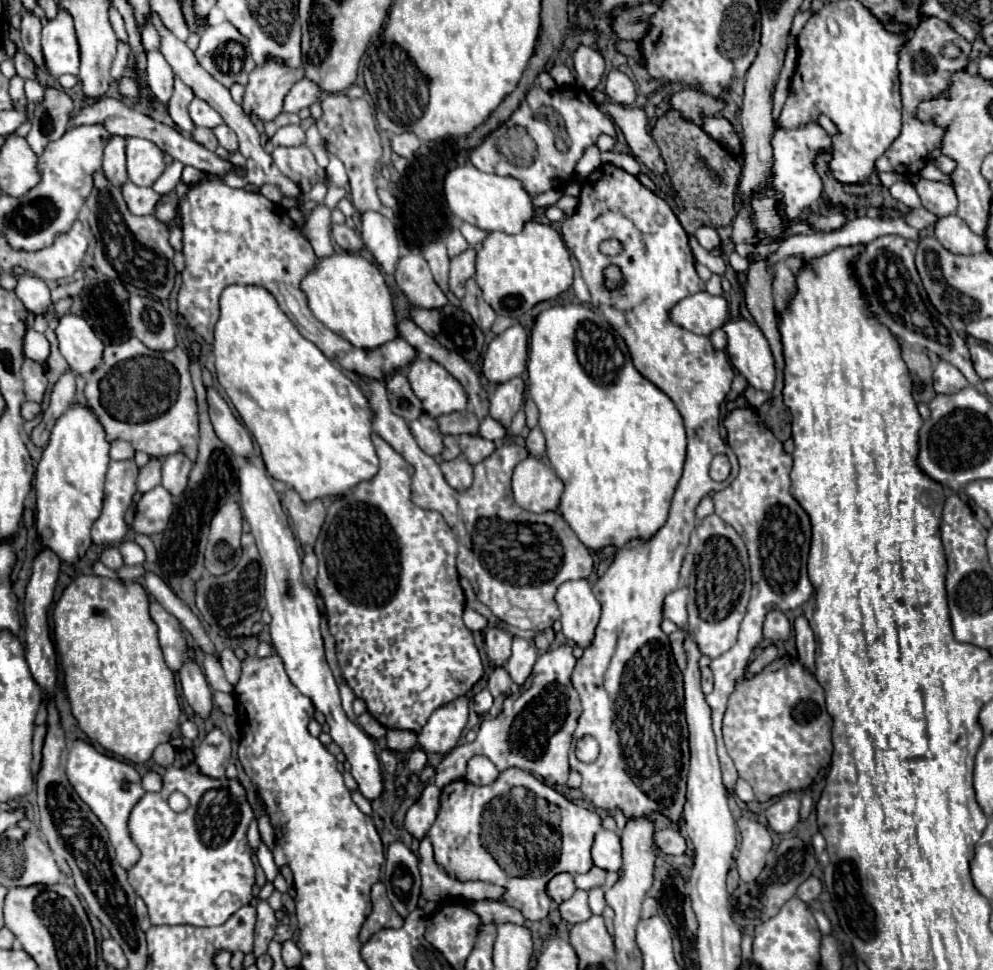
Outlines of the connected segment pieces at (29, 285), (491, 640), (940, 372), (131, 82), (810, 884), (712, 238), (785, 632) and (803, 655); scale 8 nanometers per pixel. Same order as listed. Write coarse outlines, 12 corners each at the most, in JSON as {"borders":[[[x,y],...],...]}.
{"borders":[[[20,276],[16,296],[28,312],[46,314],[50,290],[44,280]],[[488,628],[484,642],[492,666],[504,666],[512,654],[512,636]],[[940,360],[934,390],[954,394],[968,386],[964,374]],[[134,76],[116,80],[118,94],[132,102],[142,96]],[[810,876],[798,888],[798,898],[810,904],[822,892],[820,880]],[[698,228],[696,240],[702,248],[720,246],[714,228]],[[780,610],[764,620],[768,642],[786,642],[792,626]],[[804,616],[796,618],[798,660],[814,674],[814,634]]]}

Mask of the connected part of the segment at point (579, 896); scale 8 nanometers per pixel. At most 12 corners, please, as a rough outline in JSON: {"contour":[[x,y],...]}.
{"contour":[[576,890],[560,904],[568,924],[588,920],[588,892]]}

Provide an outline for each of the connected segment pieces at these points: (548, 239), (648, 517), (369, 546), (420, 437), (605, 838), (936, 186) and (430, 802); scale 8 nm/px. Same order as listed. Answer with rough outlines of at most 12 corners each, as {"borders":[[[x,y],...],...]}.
{"borders":[[[550,224],[490,232],[476,282],[496,314],[518,320],[572,286]],[[542,310],[528,394],[590,550],[650,538],[674,402],[602,314]],[[378,434],[316,586],[344,680],[418,732],[484,666],[456,536]],[[428,414],[409,424],[428,456],[444,450],[444,434]],[[602,828],[592,846],[594,866],[620,870],[622,846],[616,832]],[[920,180],[916,192],[932,214],[954,214],[950,184]],[[426,784],[406,812],[406,830],[426,836],[440,808],[440,788]]]}

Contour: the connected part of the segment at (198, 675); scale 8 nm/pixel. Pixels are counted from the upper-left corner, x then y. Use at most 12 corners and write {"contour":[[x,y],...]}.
{"contour":[[196,662],[180,668],[180,684],[190,708],[206,720],[212,690]]}

